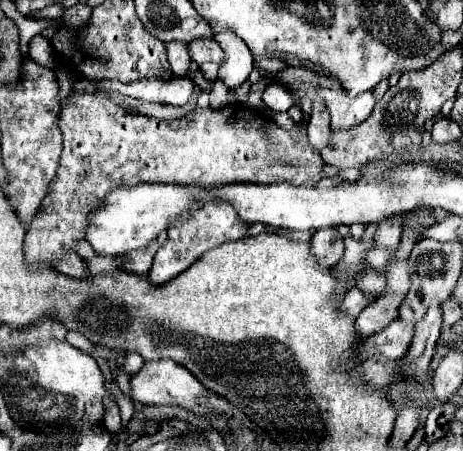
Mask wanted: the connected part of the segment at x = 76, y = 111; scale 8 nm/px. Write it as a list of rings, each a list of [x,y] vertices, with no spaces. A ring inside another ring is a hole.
[[[72,95],[68,97],[64,103],[62,103],[62,111],[60,111],[60,129],[62,129],[62,135],[64,135],[64,149],[62,149],[62,157],[60,157],[60,165],[58,165],[58,171],[56,171],[56,177],[52,179],[50,183],[50,191],[46,195],[46,199],[42,201],[42,207],[38,209],[38,213],[34,215],[28,231],[26,231],[26,243],[24,243],[24,251],[26,251],[26,261],[30,265],[38,263],[38,265],[46,265],[50,267],[52,261],[60,259],[64,253],[68,251],[74,251],[74,245],[84,239],[84,231],[88,227],[88,213],[114,189],[118,189],[120,185],[140,185],[140,183],[176,183],[176,185],[216,185],[216,183],[222,183],[222,185],[228,185],[228,183],[254,183],[254,185],[274,185],[274,183],[282,183],[282,181],[288,181],[288,183],[294,183],[294,185],[316,185],[320,179],[322,179],[322,169],[324,169],[324,161],[320,157],[320,153],[310,147],[310,141],[308,141],[308,135],[306,135],[306,125],[298,125],[298,131],[292,133],[288,129],[282,129],[278,127],[272,119],[268,119],[264,113],[260,111],[252,111],[244,105],[238,105],[238,103],[232,103],[232,105],[226,105],[222,109],[194,109],[192,113],[184,115],[184,117],[178,117],[178,119],[154,119],[154,117],[140,117],[136,113],[128,113],[124,111],[120,105],[108,101],[106,97],[100,97],[100,95]]]

